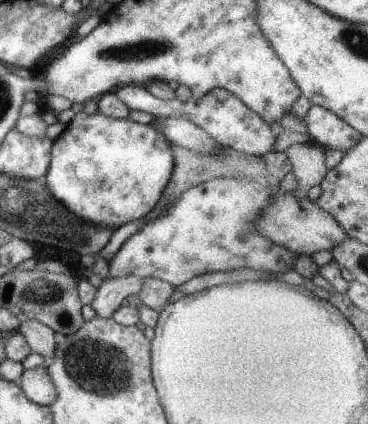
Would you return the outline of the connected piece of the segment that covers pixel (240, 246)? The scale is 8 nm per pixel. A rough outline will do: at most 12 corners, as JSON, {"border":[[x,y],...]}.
{"border":[[212,178],[124,240],[109,277],[177,288],[298,255],[259,234],[268,185]]}

